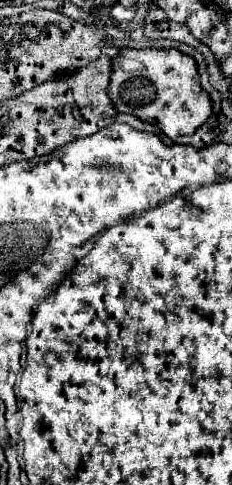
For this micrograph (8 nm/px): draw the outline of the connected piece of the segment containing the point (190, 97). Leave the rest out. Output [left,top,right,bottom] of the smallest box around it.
[109,49,211,139]

